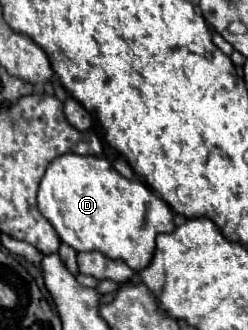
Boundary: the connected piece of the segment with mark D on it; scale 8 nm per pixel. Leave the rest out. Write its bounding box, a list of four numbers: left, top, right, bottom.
[38,153,174,271]

